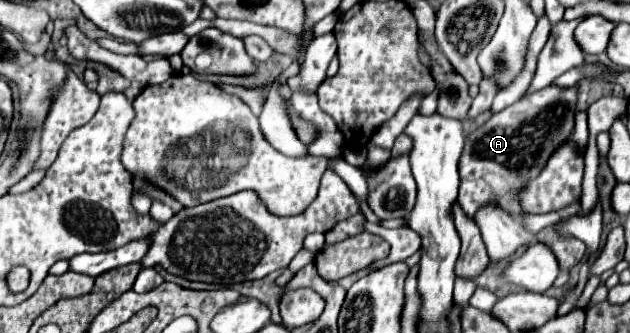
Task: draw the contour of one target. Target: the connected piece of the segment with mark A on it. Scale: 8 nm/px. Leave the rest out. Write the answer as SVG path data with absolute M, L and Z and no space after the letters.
M546 87L542 91L534 91L534 95L524 95L510 107L494 113L482 127L474 129L466 137L466 145L460 157L460 195L458 203L466 211L466 215L474 215L478 207L482 207L488 201L498 201L506 211L512 215L520 213L520 207L516 201L512 201L514 193L520 189L520 185L526 179L532 179L538 175L538 171L544 167L548 155L564 143L572 129L574 129L574 113L576 113L576 89L560 89L560 87Z

